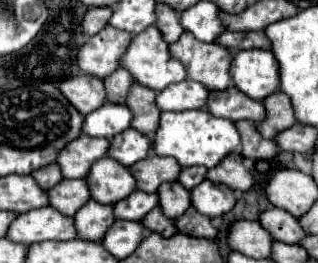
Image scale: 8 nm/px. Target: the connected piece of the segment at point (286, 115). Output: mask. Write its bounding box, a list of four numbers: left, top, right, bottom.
[256,91,296,139]

